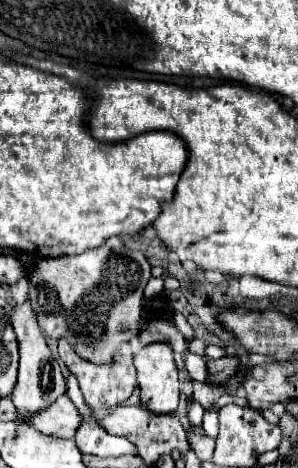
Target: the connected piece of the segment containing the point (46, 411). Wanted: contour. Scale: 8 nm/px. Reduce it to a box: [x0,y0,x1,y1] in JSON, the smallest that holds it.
[31,396,79,438]

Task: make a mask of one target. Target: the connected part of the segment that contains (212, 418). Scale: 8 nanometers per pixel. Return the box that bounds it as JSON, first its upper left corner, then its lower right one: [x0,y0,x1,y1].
[203,412,219,440]

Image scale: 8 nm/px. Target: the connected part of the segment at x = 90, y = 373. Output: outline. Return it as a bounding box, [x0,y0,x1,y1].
[59,340,139,412]

